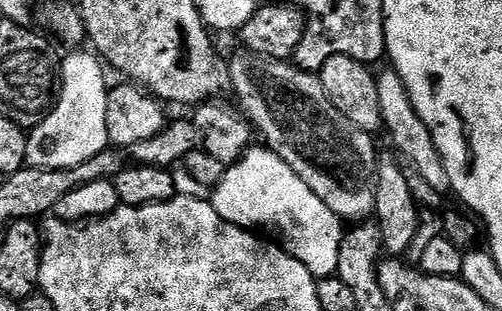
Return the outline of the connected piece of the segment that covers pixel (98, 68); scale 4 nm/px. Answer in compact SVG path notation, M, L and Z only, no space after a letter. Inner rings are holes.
M82 50L70 51L70 55L62 59L63 88L59 91L59 100L40 126L30 127L26 165L40 166L46 170L77 168L77 164L85 164L85 160L93 160L93 156L108 149L105 124L105 104L109 89L109 81L105 76L107 70L94 51Z

